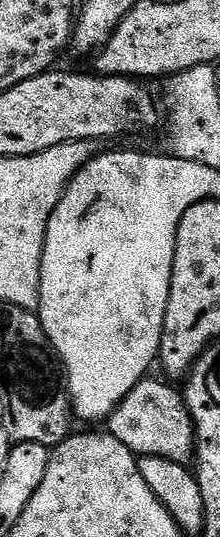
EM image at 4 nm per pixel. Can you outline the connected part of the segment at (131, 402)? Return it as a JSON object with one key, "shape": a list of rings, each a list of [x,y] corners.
{"shape":[[[146,377],[115,408],[115,412],[107,419],[108,433],[112,434],[119,444],[123,444],[130,452],[138,456],[163,456],[167,460],[175,460],[186,464],[192,463],[195,458],[195,428],[189,415],[189,409],[185,407],[185,396],[176,385],[168,381],[157,381]]]}

